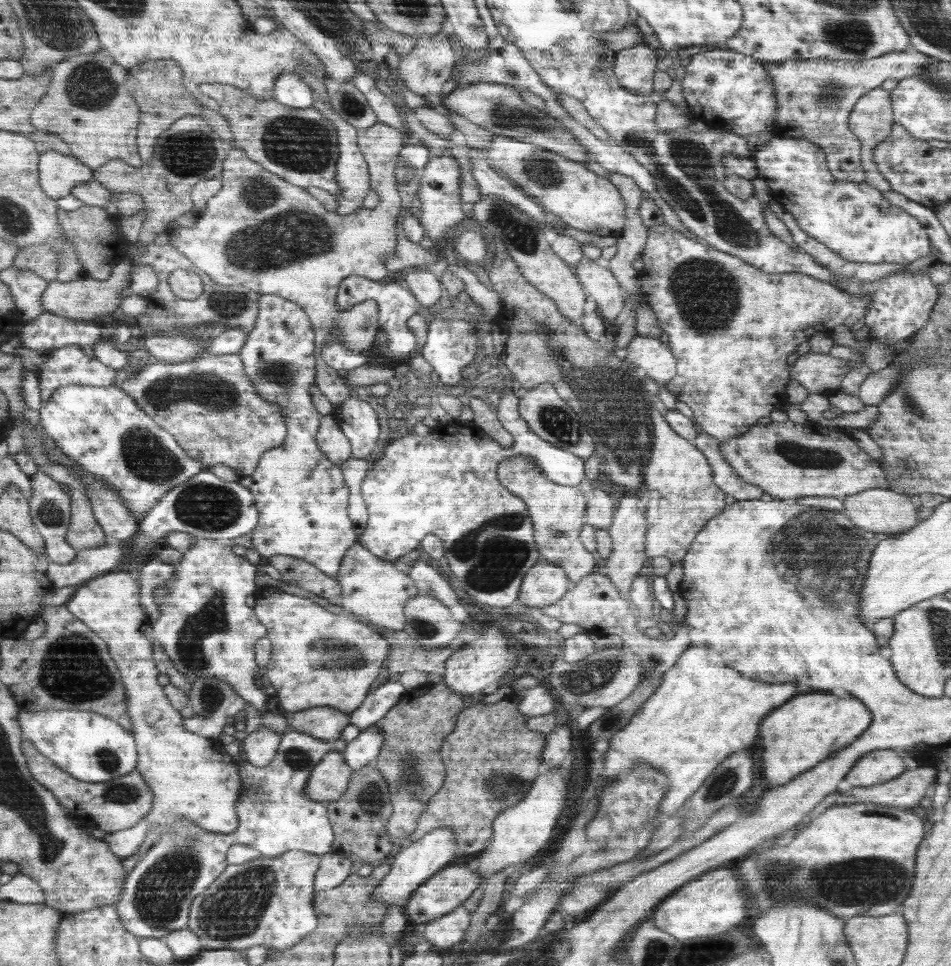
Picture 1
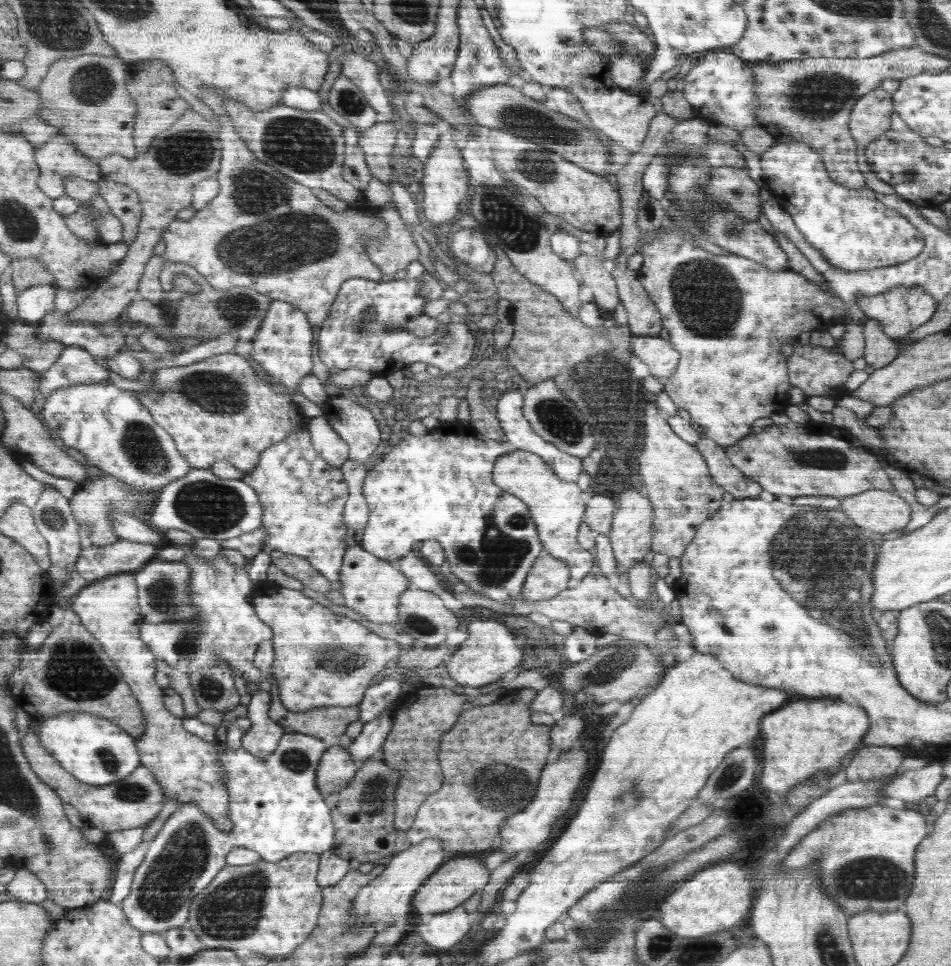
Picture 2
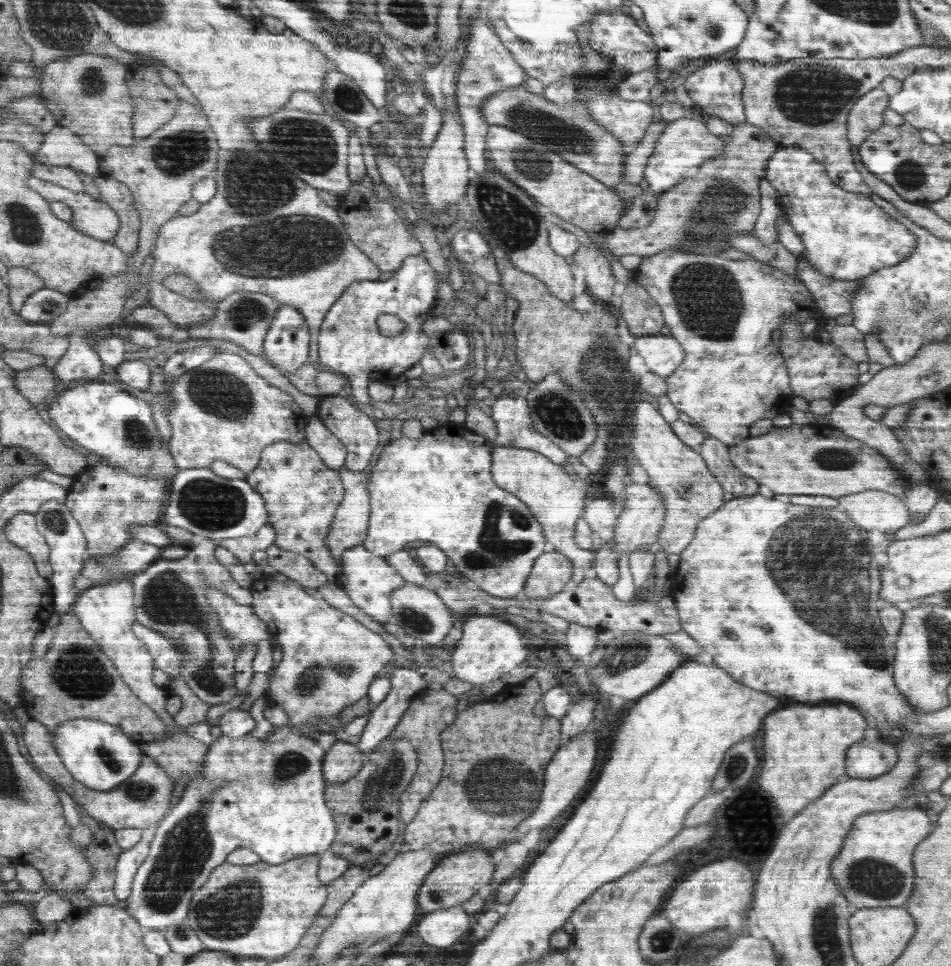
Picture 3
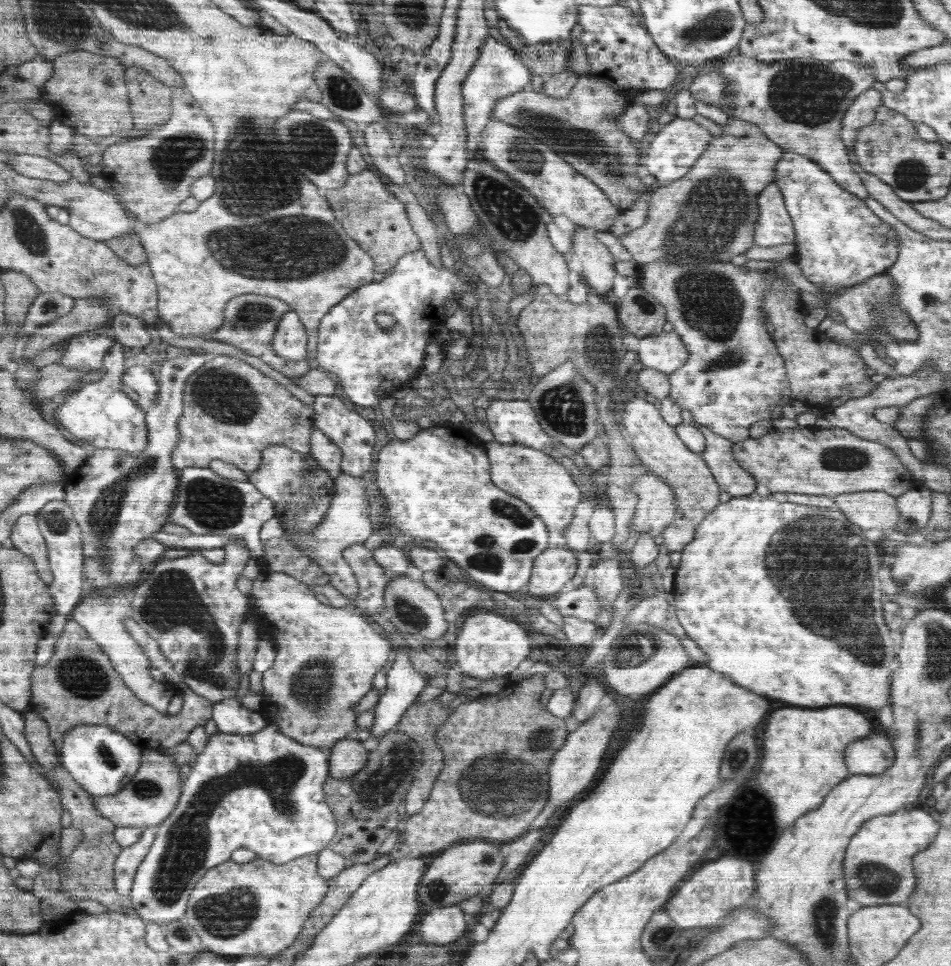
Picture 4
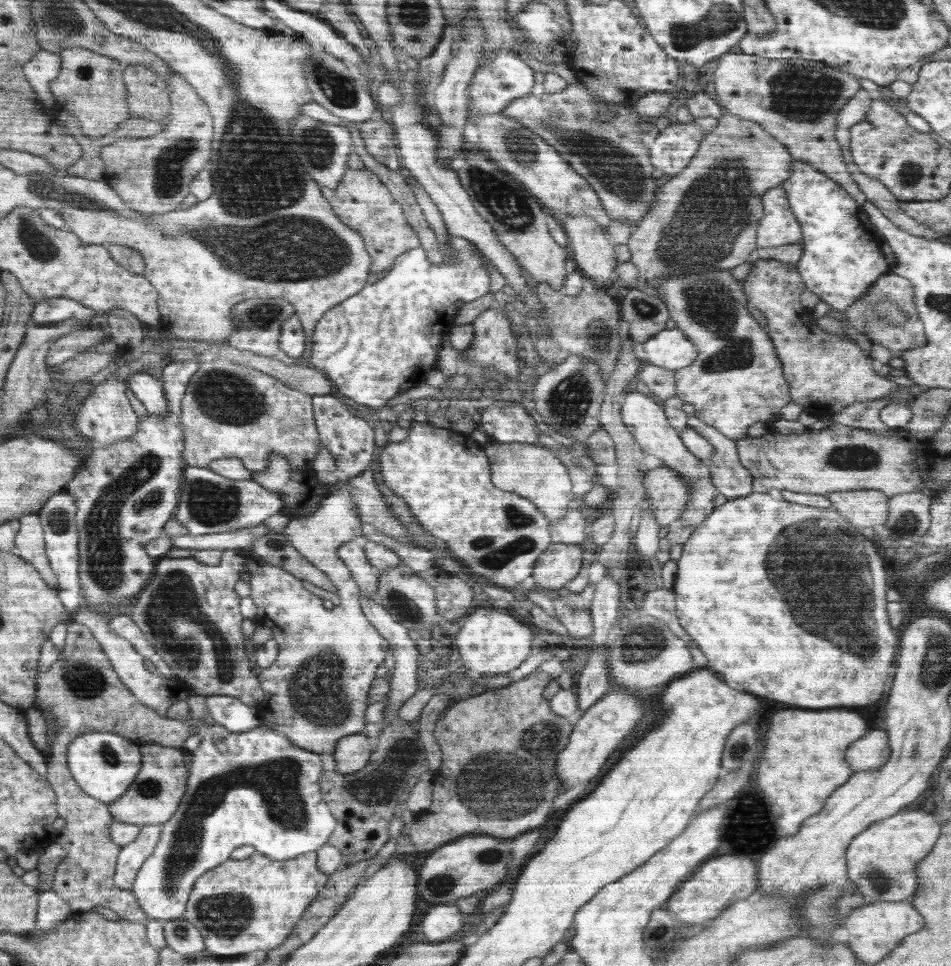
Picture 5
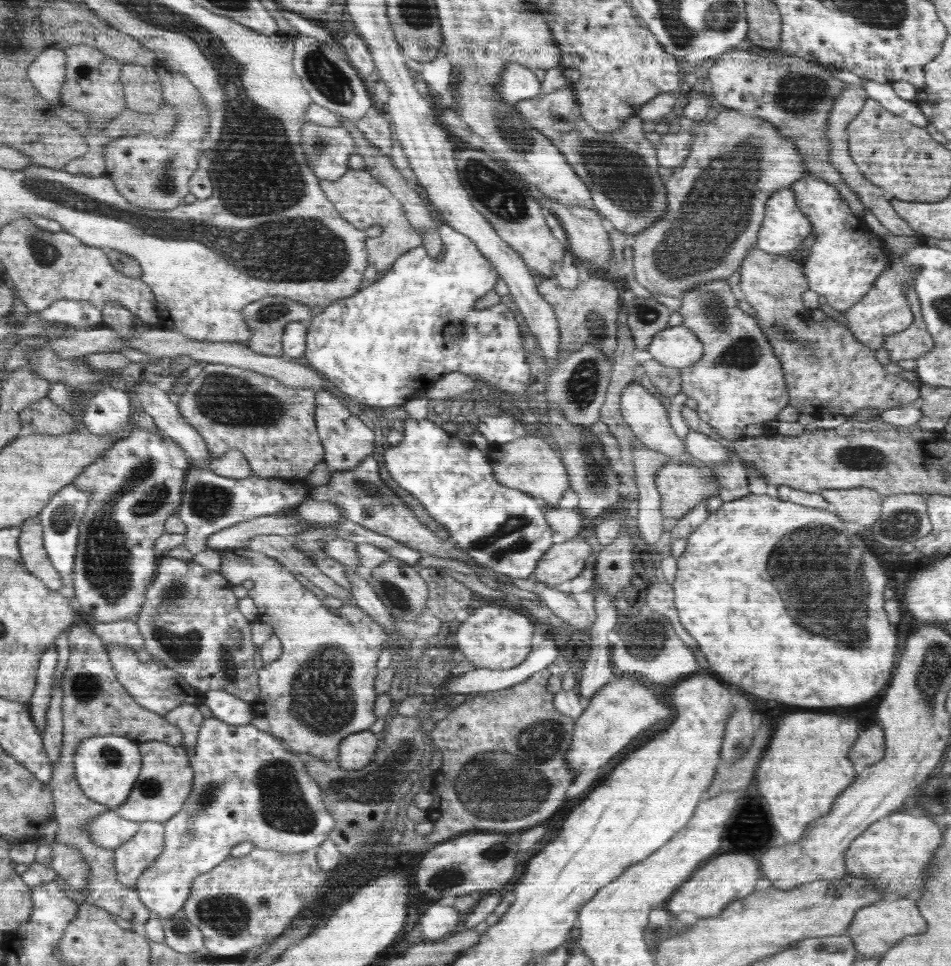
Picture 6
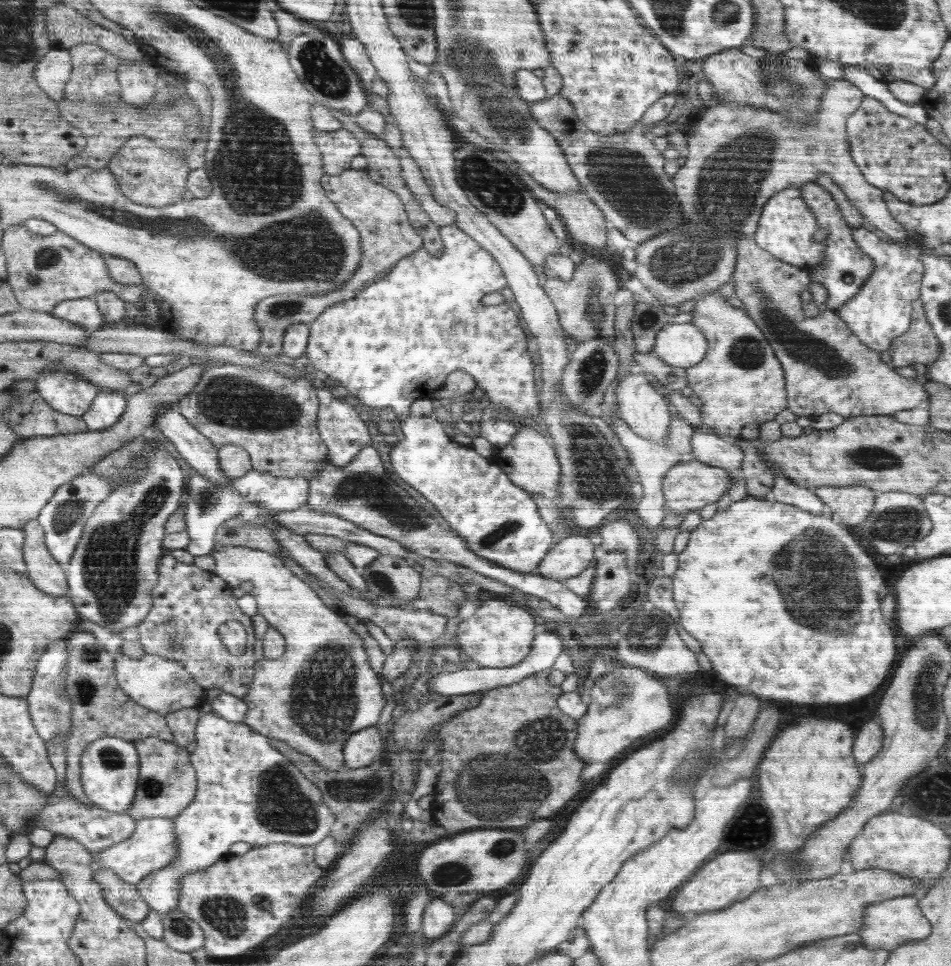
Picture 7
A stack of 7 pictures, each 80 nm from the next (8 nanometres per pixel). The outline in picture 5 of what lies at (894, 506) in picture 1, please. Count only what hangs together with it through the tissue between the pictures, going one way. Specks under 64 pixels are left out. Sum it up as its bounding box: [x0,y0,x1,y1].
[826,489,888,528]

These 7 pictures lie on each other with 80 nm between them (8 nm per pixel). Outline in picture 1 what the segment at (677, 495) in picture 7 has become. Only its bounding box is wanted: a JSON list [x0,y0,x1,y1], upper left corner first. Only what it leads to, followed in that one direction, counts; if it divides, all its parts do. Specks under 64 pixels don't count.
[601,494,648,598]

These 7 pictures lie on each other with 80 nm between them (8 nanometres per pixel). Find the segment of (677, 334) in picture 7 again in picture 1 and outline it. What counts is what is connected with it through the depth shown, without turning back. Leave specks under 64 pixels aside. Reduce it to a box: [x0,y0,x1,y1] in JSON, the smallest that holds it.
[626,335,677,383]

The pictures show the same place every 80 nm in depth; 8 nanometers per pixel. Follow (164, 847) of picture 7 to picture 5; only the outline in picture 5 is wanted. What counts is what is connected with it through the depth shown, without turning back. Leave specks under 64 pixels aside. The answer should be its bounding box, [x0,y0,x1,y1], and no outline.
[114,824,161,890]

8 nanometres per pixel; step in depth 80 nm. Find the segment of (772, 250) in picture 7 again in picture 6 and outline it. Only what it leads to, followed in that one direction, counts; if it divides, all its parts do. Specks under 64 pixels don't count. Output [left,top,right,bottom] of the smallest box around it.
[756,187,811,264]

